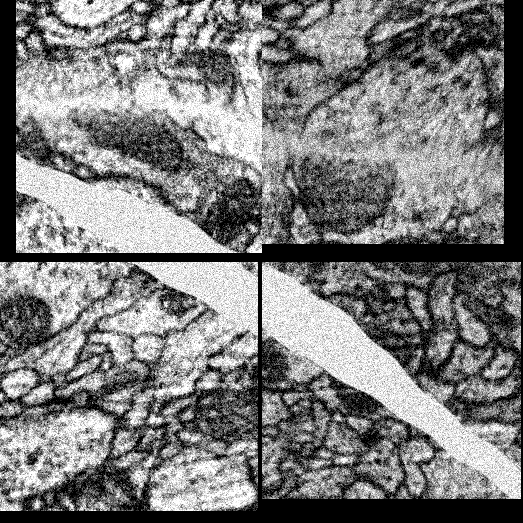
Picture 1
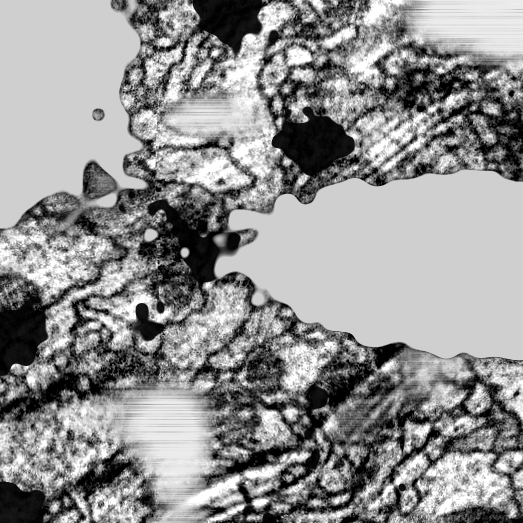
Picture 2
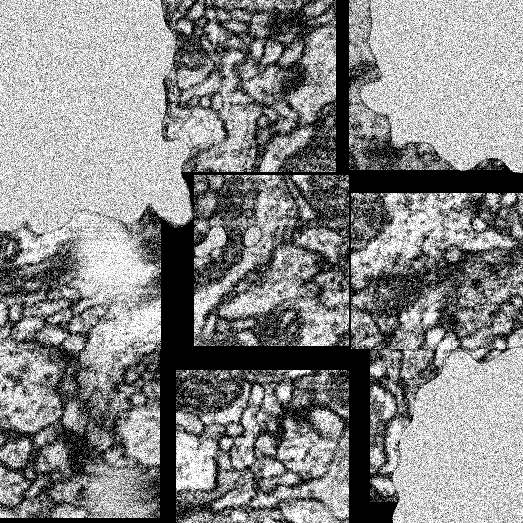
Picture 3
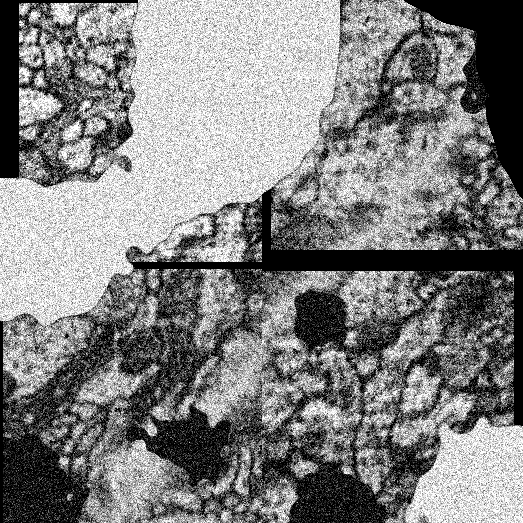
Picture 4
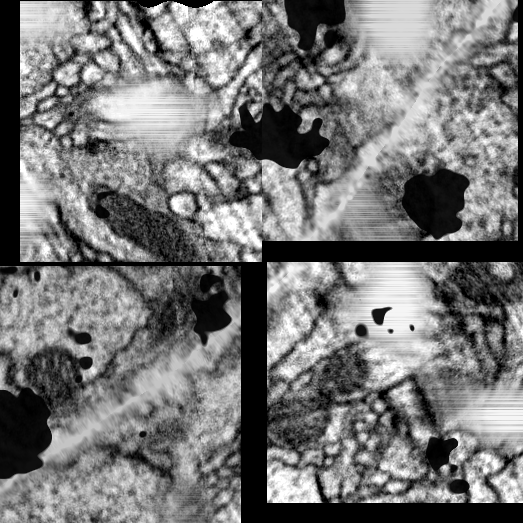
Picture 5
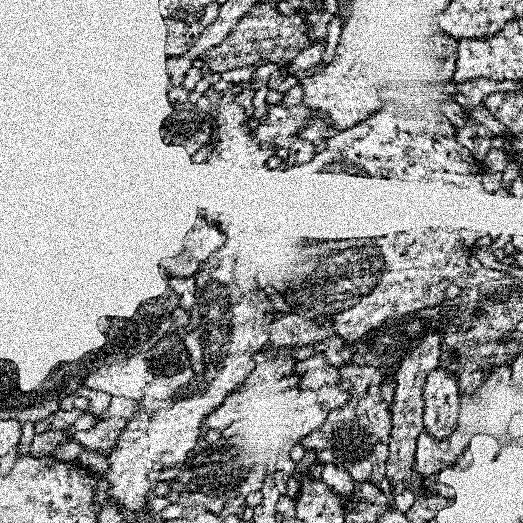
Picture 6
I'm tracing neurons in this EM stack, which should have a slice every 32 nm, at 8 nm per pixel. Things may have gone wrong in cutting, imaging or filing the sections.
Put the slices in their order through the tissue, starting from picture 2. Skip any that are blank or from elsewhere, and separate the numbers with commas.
2, 1, 5, 6, 3, 4

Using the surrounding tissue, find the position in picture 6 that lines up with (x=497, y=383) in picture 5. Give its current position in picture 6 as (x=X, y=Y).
(x=393, y=441)

